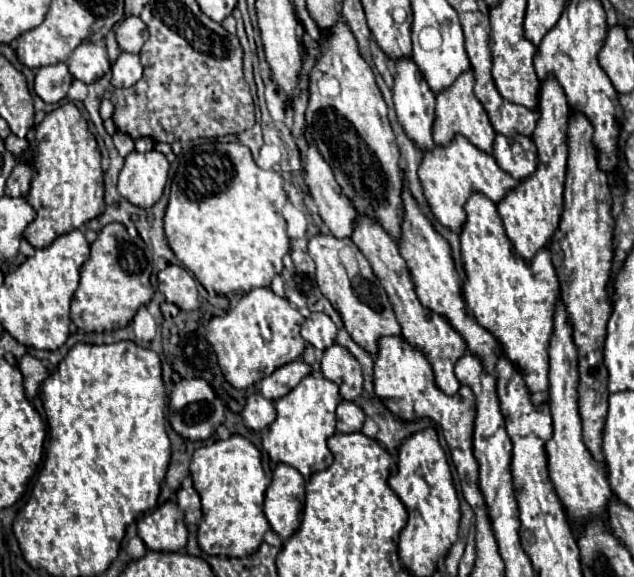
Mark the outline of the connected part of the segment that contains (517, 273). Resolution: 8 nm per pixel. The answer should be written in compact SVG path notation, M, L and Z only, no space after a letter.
M473 192L469 196L465 202L465 212L467 220L459 234L461 260L467 274L467 282L463 286L465 302L471 308L475 320L503 344L505 356L515 366L519 366L531 390L533 402L547 402L547 348L553 334L555 300L559 296L559 282L551 264L551 254L547 248L541 248L532 262L513 254L513 244L503 230L495 204L481 192Z

